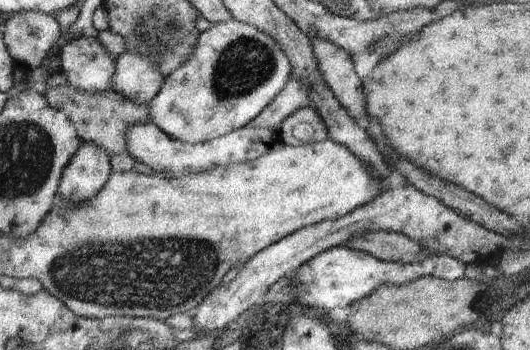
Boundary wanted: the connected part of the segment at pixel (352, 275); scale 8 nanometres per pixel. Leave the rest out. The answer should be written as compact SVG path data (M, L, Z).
M338 246L306 262L295 271L293 285L297 287L297 297L303 306L323 309L328 313L331 309L351 306L362 301L379 287L403 286L409 281L416 281L426 276L434 276L443 280L458 281L464 276L466 265L461 261L448 256L429 256L421 262L383 262L364 252Z

